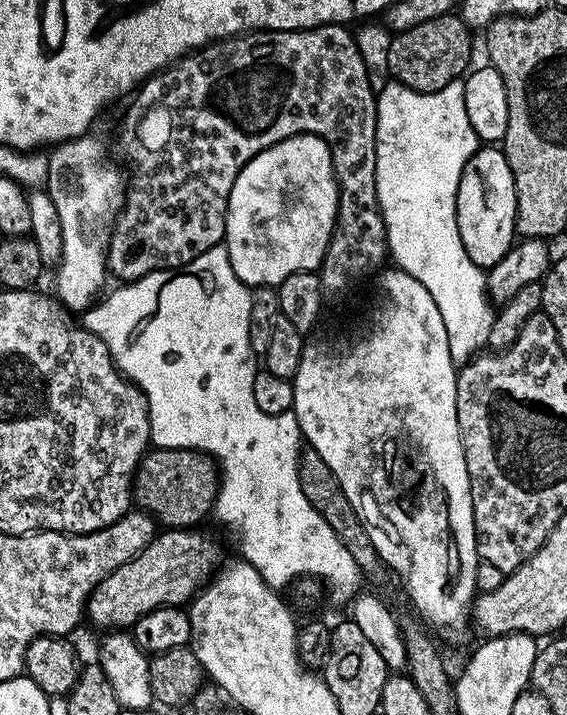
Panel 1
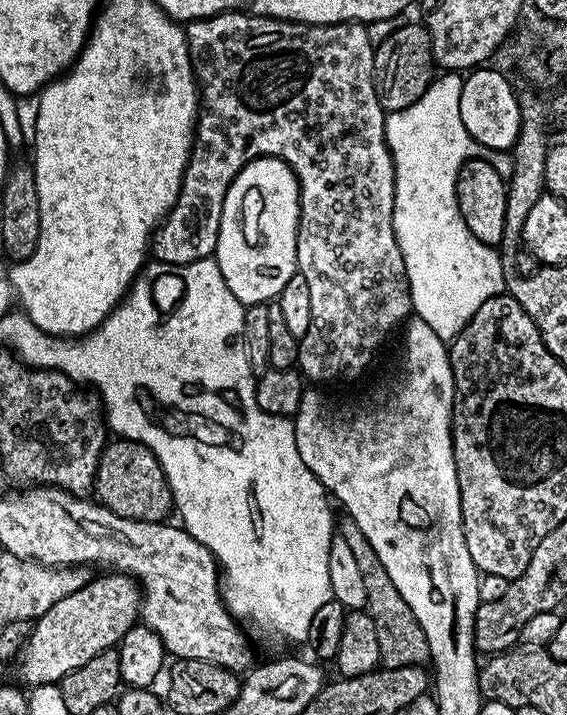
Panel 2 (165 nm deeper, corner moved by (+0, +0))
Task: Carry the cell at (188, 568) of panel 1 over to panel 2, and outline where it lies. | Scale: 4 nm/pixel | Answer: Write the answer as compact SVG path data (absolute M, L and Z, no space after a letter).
M115 570L109 576L97 575L62 602L54 602L46 614L32 625L32 633L18 657L20 676L28 686L59 685L60 679L78 666L86 666L94 654L116 648L120 639L137 623L142 603L142 589L133 577Z

